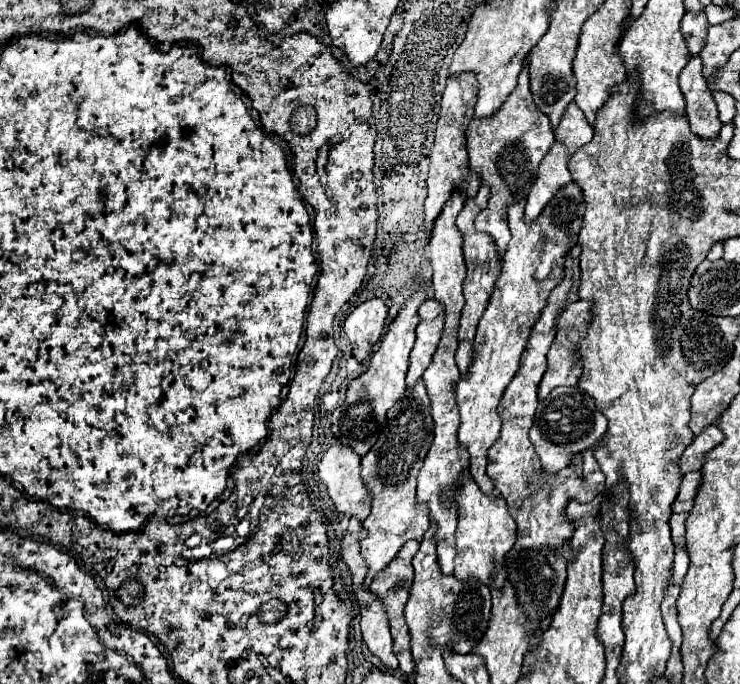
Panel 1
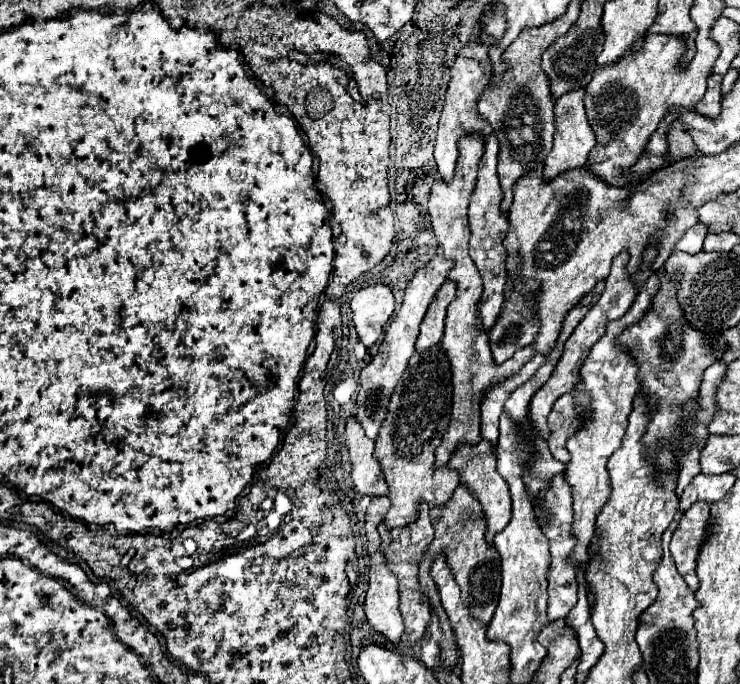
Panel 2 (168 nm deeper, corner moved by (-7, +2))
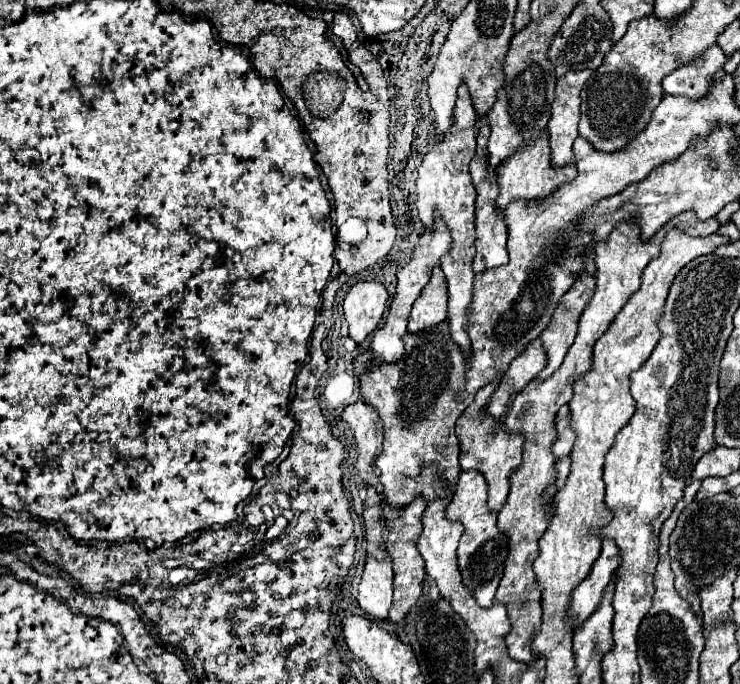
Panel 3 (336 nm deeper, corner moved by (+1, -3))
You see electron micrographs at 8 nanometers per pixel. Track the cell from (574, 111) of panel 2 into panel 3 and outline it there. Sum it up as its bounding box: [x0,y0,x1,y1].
[548,71,592,167]

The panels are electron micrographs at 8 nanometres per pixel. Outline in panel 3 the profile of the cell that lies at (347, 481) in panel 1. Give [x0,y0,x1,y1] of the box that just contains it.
[342,401,382,487]

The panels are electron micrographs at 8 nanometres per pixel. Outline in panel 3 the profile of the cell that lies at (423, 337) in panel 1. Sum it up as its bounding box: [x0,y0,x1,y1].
[408,267,448,333]

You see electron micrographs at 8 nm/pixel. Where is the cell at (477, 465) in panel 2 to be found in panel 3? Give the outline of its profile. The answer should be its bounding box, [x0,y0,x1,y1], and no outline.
[456,377,522,513]

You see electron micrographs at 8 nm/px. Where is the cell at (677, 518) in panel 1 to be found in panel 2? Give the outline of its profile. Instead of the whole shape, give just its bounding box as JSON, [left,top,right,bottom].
[670,502,712,592]

